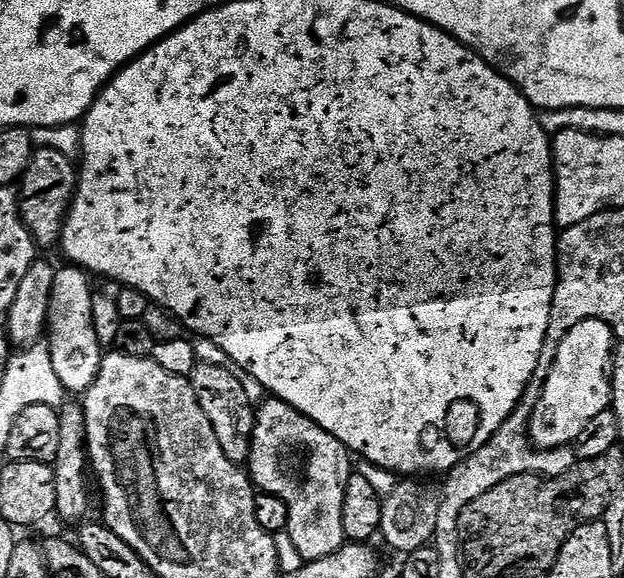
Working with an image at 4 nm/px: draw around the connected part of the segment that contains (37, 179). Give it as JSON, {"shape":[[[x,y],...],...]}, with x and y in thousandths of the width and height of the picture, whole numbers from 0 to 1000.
{"shape":[[[82,254],[72,263],[75,279],[64,268],[53,270],[30,343],[34,377],[66,433],[91,429],[98,422],[109,360],[125,327],[125,296],[117,289],[117,277]]]}

